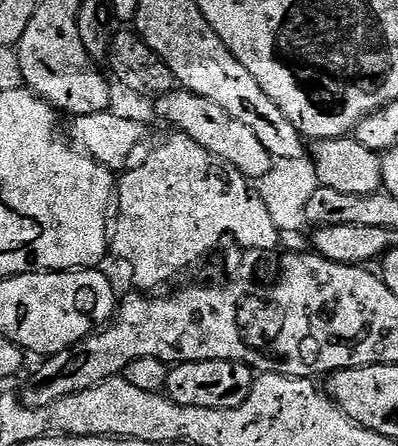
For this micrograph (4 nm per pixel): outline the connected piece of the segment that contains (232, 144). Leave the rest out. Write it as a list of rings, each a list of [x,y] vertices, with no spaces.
[[[177,87],[170,92],[155,98],[156,113],[164,121],[169,121],[171,128],[178,133],[185,133],[198,147],[202,147],[208,153],[212,153],[218,159],[222,159],[240,172],[241,175],[249,179],[259,179],[270,171],[274,160],[271,151],[262,147],[258,135],[246,127],[246,123],[241,123],[239,119],[234,119],[234,115],[229,115],[224,108],[218,107],[218,103],[213,103],[210,99],[202,99],[202,95],[194,95],[189,89]]]

